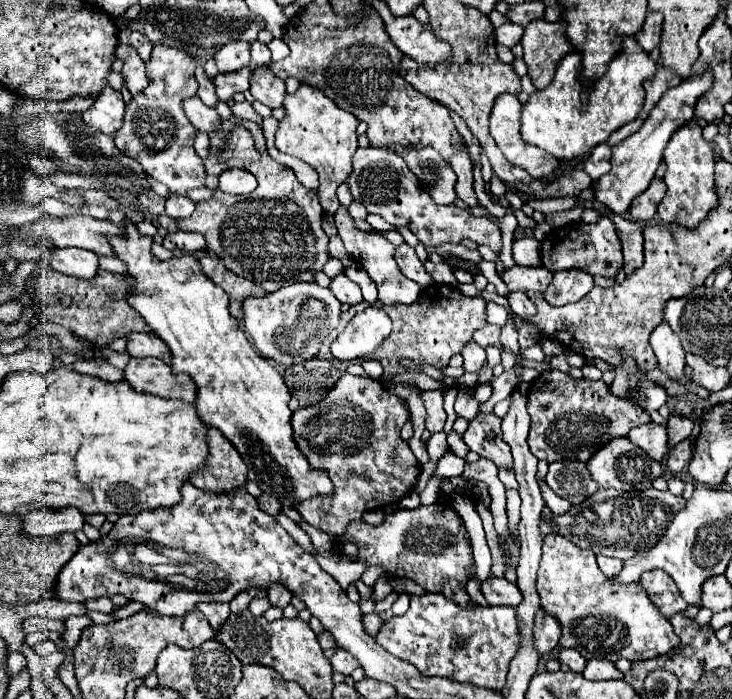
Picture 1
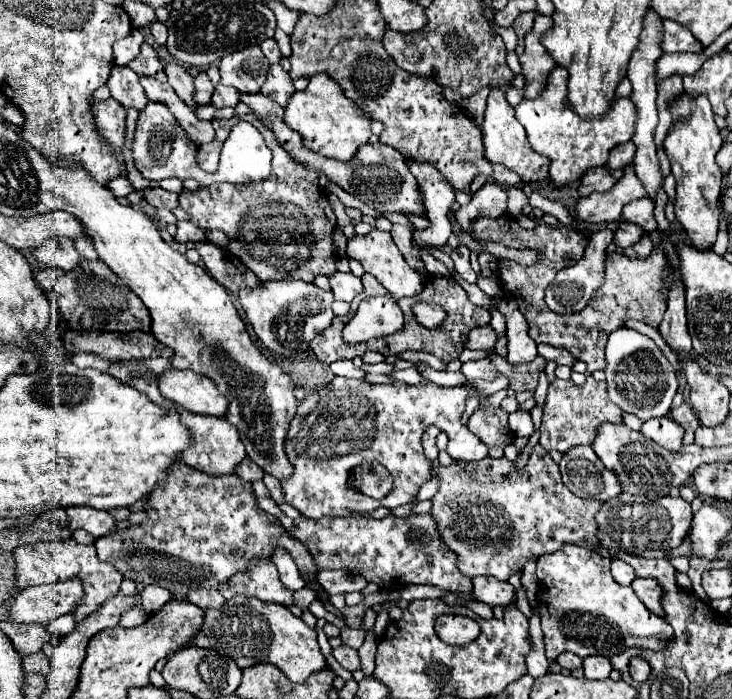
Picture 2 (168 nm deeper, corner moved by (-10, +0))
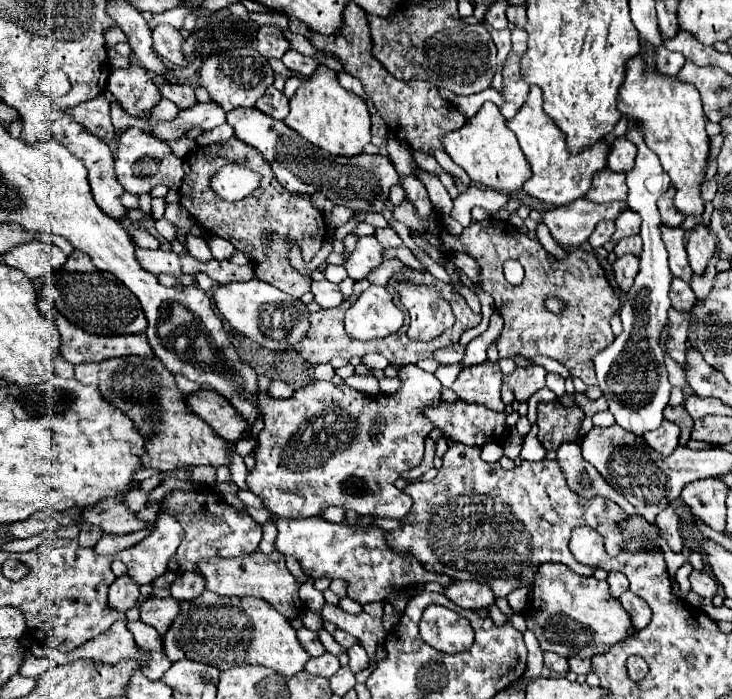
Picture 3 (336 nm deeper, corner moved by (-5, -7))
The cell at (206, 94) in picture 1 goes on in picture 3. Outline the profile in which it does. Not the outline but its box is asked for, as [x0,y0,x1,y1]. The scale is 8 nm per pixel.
[159,84,197,110]

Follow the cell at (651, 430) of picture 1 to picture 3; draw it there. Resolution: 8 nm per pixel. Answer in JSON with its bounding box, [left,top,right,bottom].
[643,420,679,456]

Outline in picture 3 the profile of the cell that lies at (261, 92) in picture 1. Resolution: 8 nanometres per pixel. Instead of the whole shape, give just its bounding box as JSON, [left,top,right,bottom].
[255,84,289,120]

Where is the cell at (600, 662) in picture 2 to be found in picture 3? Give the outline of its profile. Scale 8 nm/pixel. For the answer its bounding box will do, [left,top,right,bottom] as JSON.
[569,656,591,674]

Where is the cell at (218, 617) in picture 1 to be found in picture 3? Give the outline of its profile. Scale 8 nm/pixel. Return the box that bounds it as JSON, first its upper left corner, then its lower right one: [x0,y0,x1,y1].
[169,574,205,602]

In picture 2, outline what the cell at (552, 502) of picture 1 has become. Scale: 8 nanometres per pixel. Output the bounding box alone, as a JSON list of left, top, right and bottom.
[430,445,604,581]

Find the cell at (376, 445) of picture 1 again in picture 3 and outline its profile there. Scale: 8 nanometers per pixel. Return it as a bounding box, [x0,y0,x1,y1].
[247,364,441,518]

